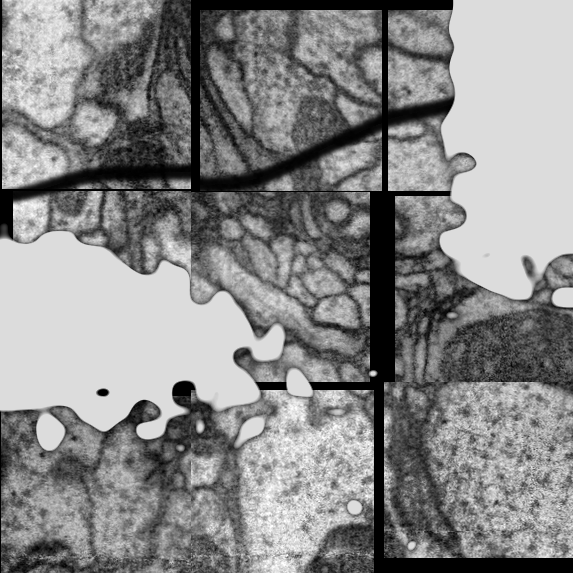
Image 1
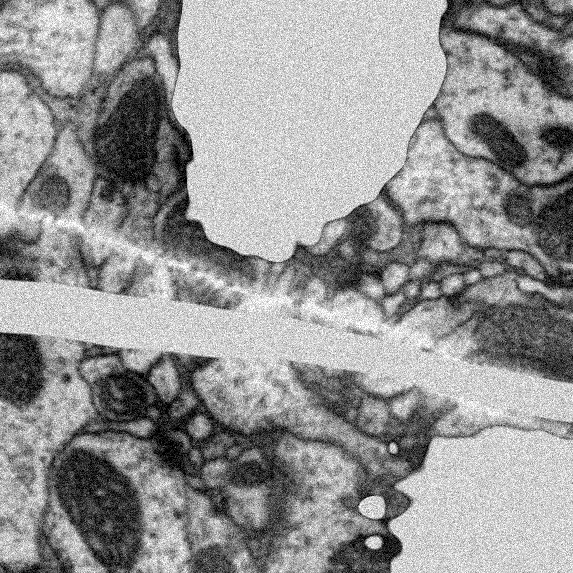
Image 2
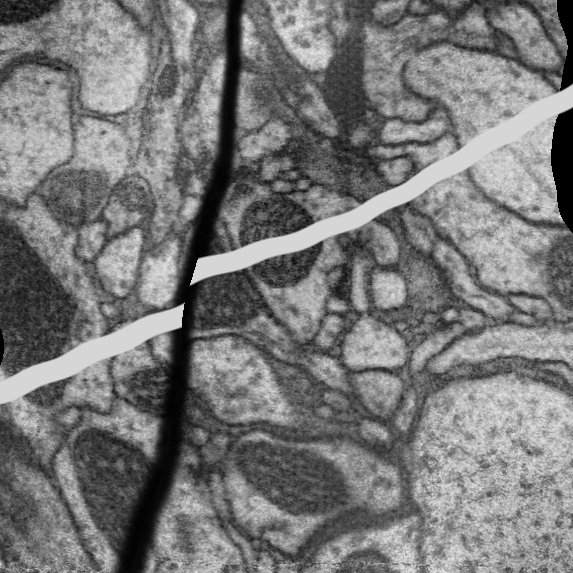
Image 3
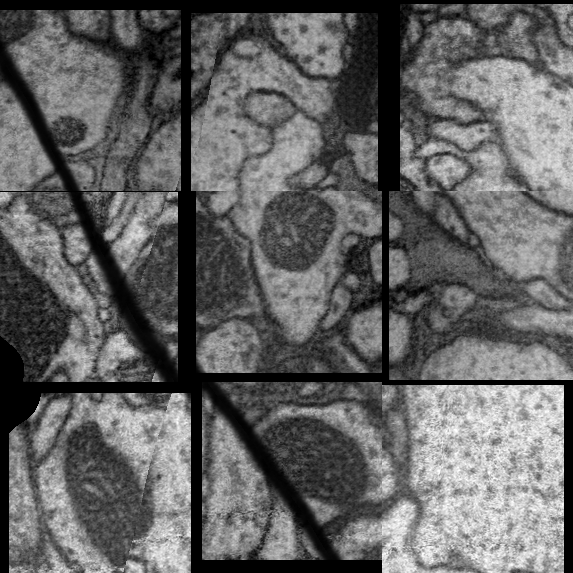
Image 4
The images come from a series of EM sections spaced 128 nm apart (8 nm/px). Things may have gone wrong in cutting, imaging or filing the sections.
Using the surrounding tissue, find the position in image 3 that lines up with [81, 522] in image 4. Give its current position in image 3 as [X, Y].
[108, 525]

